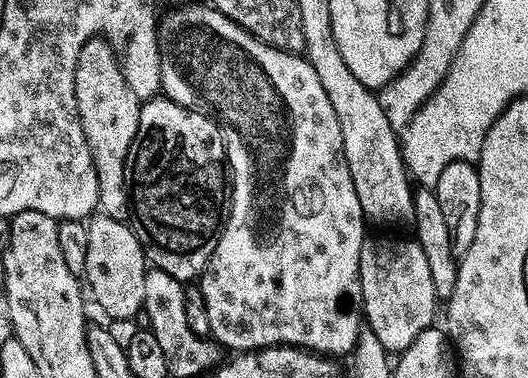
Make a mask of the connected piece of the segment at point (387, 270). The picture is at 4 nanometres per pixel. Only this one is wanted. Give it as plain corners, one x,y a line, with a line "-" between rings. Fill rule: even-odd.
394,238
365,239
359,252
359,276
363,290
364,313
367,325
378,336
384,349
390,354
399,354
413,344
422,330
434,323
434,312
438,307
433,275
427,265
426,254
415,239
396,240

